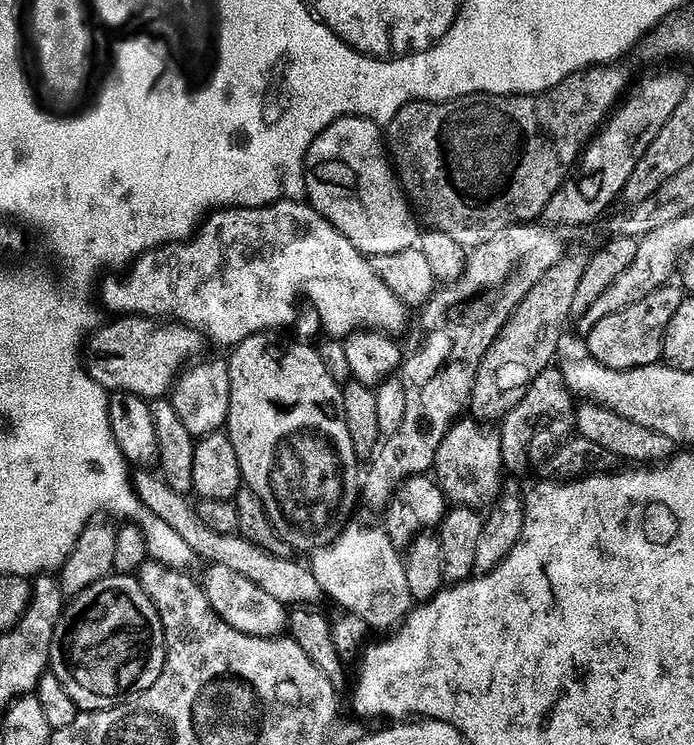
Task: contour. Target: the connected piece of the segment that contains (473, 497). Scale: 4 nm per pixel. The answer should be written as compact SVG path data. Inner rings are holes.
M461 419L442 438L442 446L438 446L434 476L449 505L484 510L501 499L500 487L504 484L506 469L500 432L484 427L488 426L481 426L475 419Z

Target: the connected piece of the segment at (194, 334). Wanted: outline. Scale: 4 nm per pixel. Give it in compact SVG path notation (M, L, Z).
M124 316L116 318L113 324L97 327L86 344L86 367L88 373L109 393L129 392L141 396L149 402L167 397L171 393L178 377L185 371L193 358L205 355L206 337L203 332L179 322L161 322L146 316Z

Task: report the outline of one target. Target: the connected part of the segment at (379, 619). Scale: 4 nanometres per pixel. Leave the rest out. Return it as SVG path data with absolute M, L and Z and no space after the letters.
M348 527L330 547L321 548L311 555L310 567L319 584L321 593L334 600L347 614L359 616L371 631L395 629L411 615L414 603L408 588L407 572L403 555L393 545L387 532L379 527L368 528L356 533L355 527Z

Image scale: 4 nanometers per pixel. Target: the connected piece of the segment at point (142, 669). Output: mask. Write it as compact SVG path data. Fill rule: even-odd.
M111 574L105 576L103 580L94 582L88 589L71 597L64 605L64 612L60 616L58 626L54 630L54 638L48 647L50 671L56 675L58 682L62 682L62 690L66 690L66 694L70 694L70 698L74 698L77 709L84 714L103 712L105 708L109 707L110 702L119 701L135 692L145 692L150 686L154 686L154 682L158 682L158 678L164 673L164 663L167 657L168 647L164 644L164 627L160 621L160 615L154 606L154 602L144 593L144 588L135 575Z

